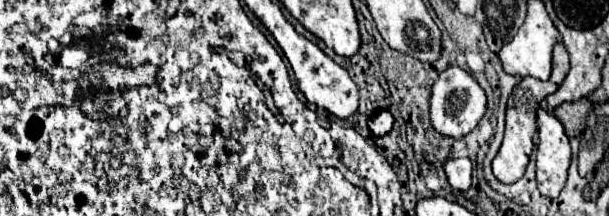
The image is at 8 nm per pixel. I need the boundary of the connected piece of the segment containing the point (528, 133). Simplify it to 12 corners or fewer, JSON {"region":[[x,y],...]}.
{"region":[[562,43],[548,81],[524,77],[506,109],[506,133],[492,163],[502,183],[516,183],[528,165],[536,109],[570,71]]}

